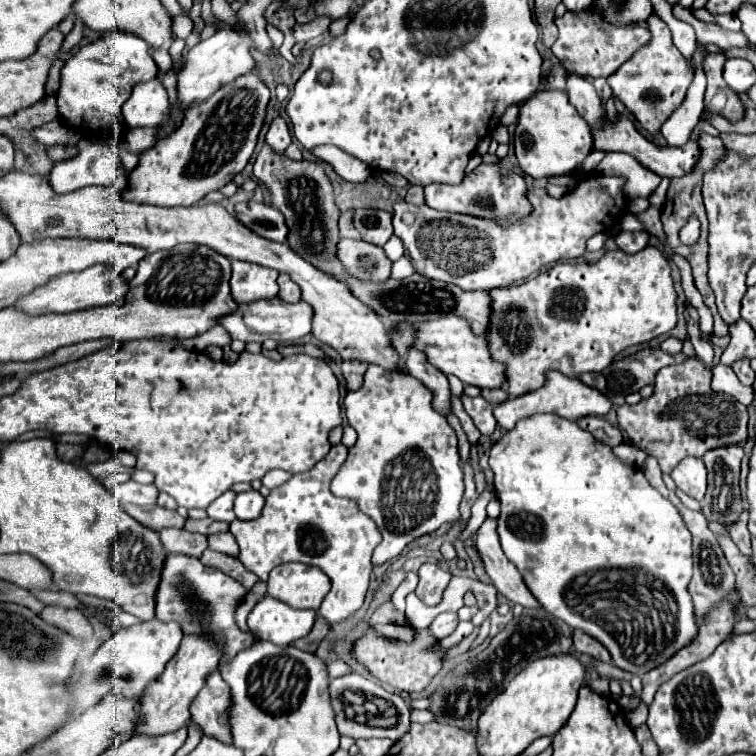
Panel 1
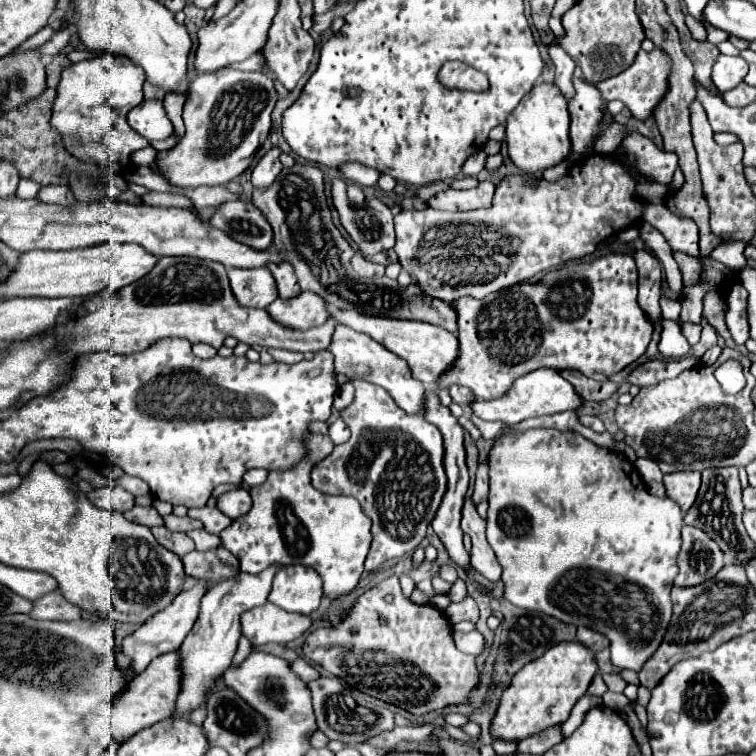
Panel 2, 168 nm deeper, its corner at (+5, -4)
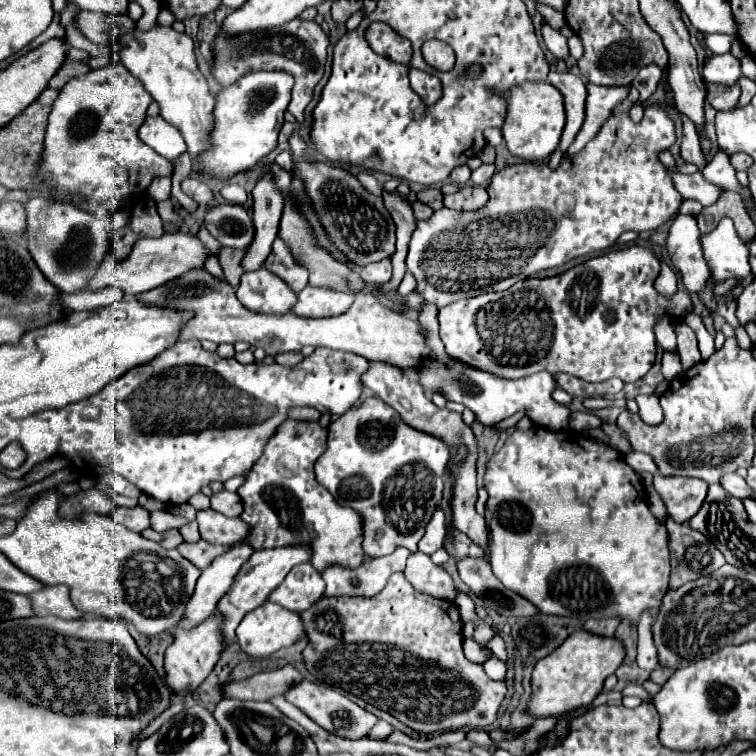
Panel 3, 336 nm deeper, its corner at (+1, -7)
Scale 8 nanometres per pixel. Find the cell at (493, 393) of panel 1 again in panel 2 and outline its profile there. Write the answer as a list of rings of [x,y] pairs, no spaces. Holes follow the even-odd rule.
[[[450,387],[450,395],[452,395],[452,401],[454,403],[460,403],[462,407],[466,407],[466,405],[470,405],[470,403],[474,403],[476,401],[476,397],[472,395],[472,391],[468,391],[466,387]]]

